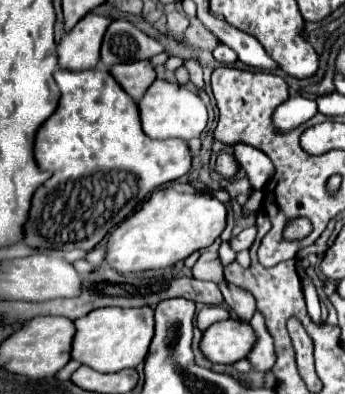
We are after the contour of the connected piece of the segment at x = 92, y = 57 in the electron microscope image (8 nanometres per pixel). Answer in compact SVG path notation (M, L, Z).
M84 16L58 44L58 66L62 70L92 70L100 60L100 42L110 24L108 18Z

